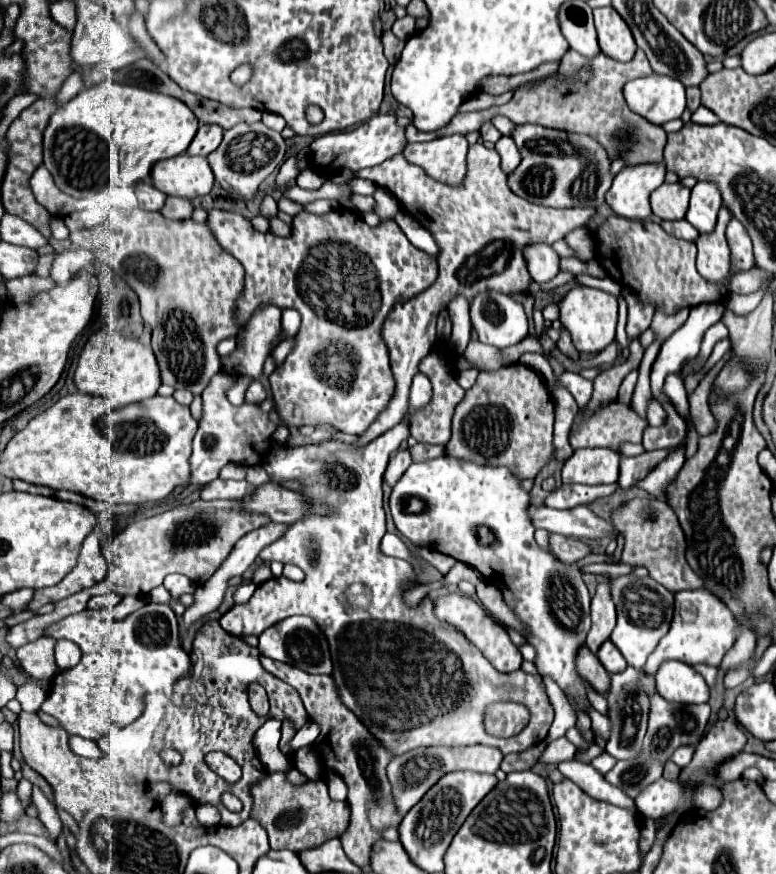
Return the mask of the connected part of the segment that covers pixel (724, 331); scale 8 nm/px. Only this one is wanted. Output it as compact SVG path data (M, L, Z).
M718 321L716 325L712 325L712 327L706 331L704 341L702 341L702 349L700 349L700 353L698 353L698 359L700 359L700 361L708 359L708 355L712 353L714 343L720 341L720 339L724 339L724 337L728 337L728 327L726 327L722 321Z

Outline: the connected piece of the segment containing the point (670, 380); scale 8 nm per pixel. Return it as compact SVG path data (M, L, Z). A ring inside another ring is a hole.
M676 373L668 375L665 379L663 391L672 399L674 407L678 409L680 415L684 415L688 411L688 405L686 405L688 395L686 395L686 389L684 389L684 379L680 379L680 375L676 375Z

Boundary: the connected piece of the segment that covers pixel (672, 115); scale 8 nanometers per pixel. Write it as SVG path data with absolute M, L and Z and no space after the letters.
M658 73L628 81L624 85L624 99L630 109L636 109L634 113L656 125L678 119L686 109L684 85L674 77Z

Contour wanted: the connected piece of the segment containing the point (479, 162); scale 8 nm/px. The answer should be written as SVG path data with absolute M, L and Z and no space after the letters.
M482 143L470 145L468 173L466 173L466 181L462 187L450 187L450 185L434 181L418 165L408 163L404 159L404 155L392 157L390 161L384 161L382 165L376 165L370 169L362 169L356 175L374 181L378 187L386 187L398 199L402 209L410 217L414 217L434 237L434 241L440 249L436 255L438 265L440 265L438 279L428 289L418 293L416 297L412 297L404 303L396 303L392 307L392 311L388 313L384 325L382 325L382 339L390 351L390 365L392 365L392 373L396 379L396 393L394 393L394 401L390 403L390 409L386 409L386 413L382 413L382 417L378 417L378 421L374 421L374 425L370 425L370 429L366 433L362 433L362 437L356 443L356 445L366 445L402 421L402 417L408 409L410 383L412 383L412 377L418 373L418 363L430 353L430 349L436 343L436 321L438 321L440 311L446 309L448 303L456 295L462 295L468 303L472 303L474 297L488 293L488 291L496 291L496 293L504 293L504 295L528 293L532 277L530 277L530 271L526 267L524 247L534 245L534 243L548 243L550 245L554 241L564 239L570 231L584 227L590 221L590 217L594 215L594 209L554 209L554 207L534 205L522 197L516 197L510 191L510 187L506 185L506 173L500 167L498 151L486 149Z

